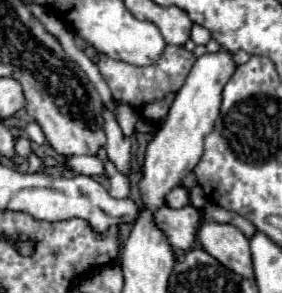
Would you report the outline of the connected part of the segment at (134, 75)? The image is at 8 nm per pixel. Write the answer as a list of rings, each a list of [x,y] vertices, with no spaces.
[[[166,46],[162,56],[158,58],[158,62],[154,62],[150,66],[138,68],[138,66],[132,66],[132,64],[126,64],[126,62],[112,60],[104,54],[98,58],[96,64],[98,64],[102,78],[110,86],[112,96],[118,102],[130,104],[146,122],[160,126],[166,120],[166,114],[168,114],[178,90],[182,88],[188,72],[192,70],[194,62],[196,62],[194,54],[188,52],[184,46]]]

